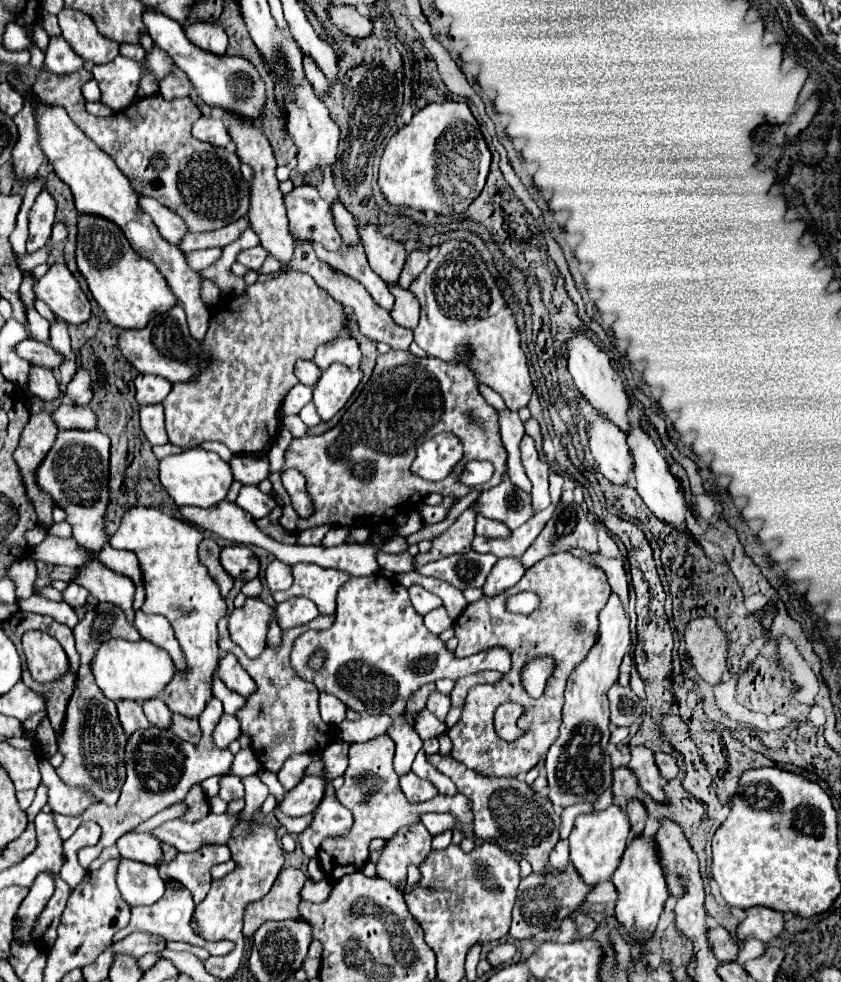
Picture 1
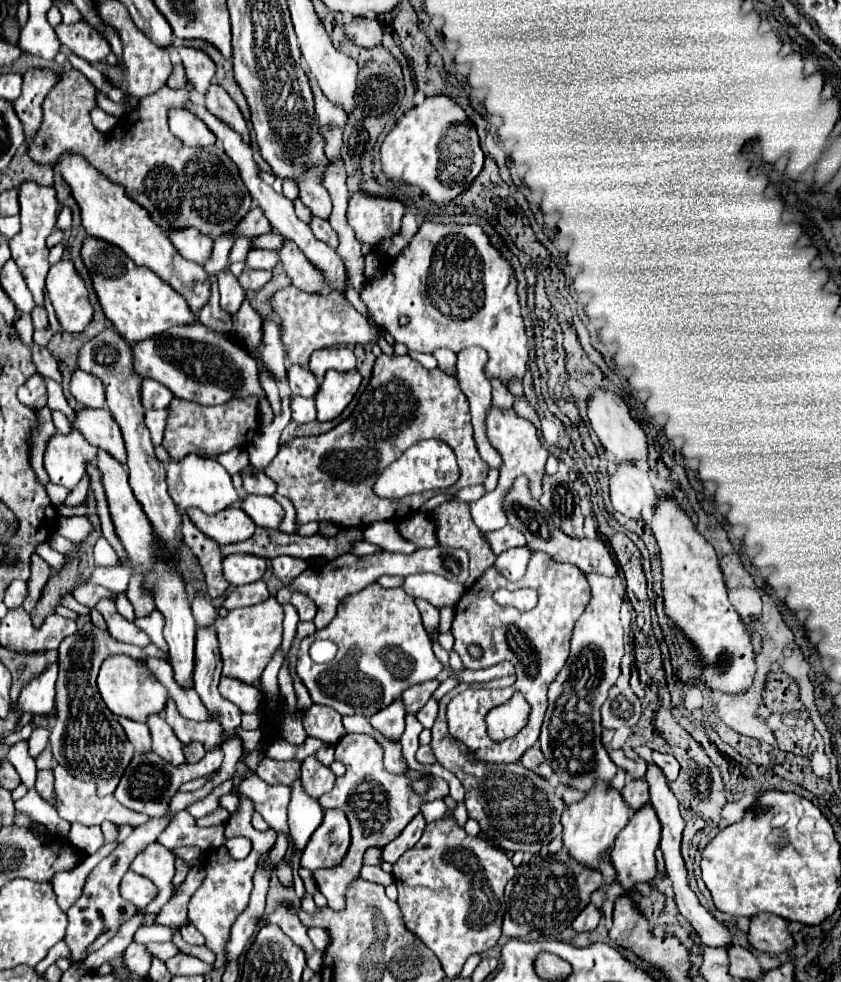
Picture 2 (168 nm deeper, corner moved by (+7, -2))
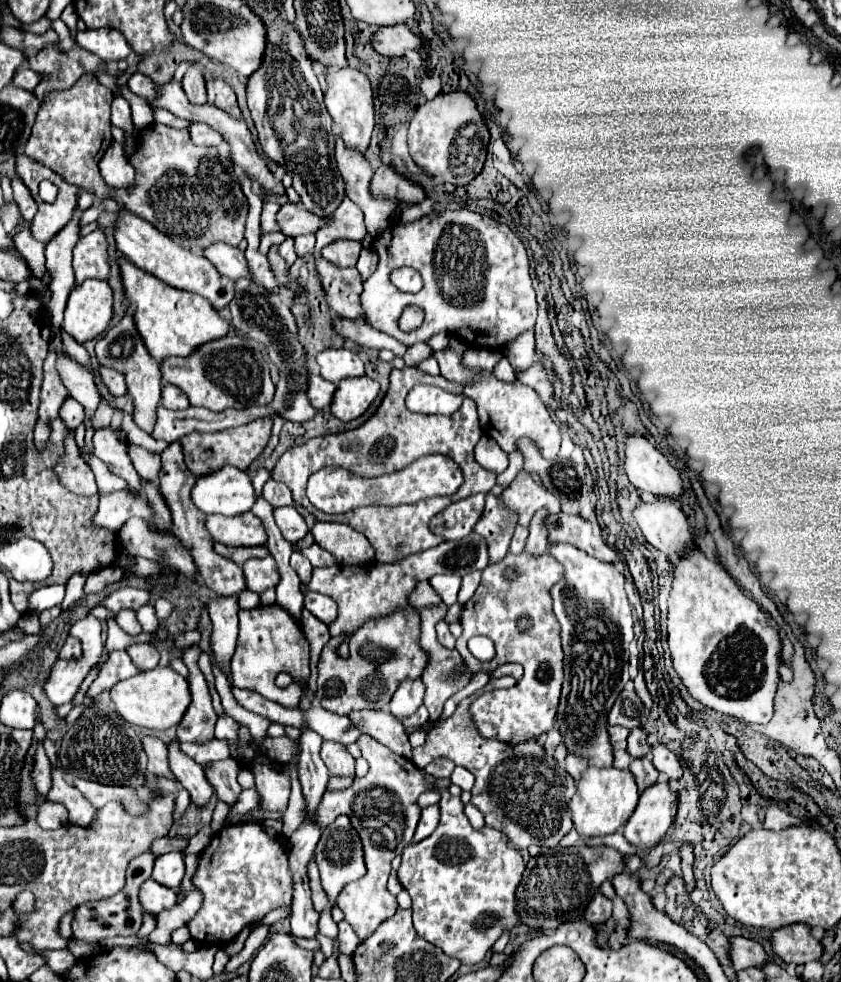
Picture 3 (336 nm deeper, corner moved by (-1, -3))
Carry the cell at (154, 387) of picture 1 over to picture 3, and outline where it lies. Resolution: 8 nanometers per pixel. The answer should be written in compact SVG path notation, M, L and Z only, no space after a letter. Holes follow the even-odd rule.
M175 385L163 387L161 399L163 399L163 407L167 407L167 409L187 409L189 407L187 395L179 387L175 387Z

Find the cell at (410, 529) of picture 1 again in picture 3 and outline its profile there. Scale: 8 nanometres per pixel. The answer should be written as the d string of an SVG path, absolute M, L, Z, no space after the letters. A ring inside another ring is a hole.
M497 495L487 497L487 511L475 525L475 533L483 535L489 543L489 561L503 559L507 555L513 531L517 527L517 513L507 509Z

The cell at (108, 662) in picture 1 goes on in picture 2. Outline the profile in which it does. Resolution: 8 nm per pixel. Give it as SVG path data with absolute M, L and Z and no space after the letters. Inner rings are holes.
M115 654L105 658L97 676L97 686L99 686L101 698L105 700L107 708L113 714L127 716L139 722L145 722L147 716L151 714L159 714L165 708L165 702L169 698L167 688L155 678L155 674L147 668L145 662L133 660L131 656L125 656L125 654Z

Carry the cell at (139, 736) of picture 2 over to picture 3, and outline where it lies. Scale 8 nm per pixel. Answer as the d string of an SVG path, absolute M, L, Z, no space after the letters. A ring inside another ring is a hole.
M143 737L143 747L149 757L147 771L155 777L165 777L165 779L175 781L175 775L171 773L171 767L169 767L169 751L165 743L157 737Z

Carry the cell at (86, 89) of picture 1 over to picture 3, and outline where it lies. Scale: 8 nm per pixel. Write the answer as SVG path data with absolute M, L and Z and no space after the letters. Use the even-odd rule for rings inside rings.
M152 109L152 113L155 119L155 122L162 123L174 128L188 128L192 123L191 121L184 120L176 117L171 112L165 109Z

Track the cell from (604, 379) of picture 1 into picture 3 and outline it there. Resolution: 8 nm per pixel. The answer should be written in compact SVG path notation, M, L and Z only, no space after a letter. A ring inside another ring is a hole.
M629 435L625 447L625 471L641 493L679 501L685 495L677 469L645 437Z

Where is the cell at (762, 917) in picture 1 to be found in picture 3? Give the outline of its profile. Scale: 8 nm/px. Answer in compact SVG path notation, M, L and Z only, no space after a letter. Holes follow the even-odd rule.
M801 923L775 931L771 945L785 963L805 965L823 957L823 945L811 935L811 929Z

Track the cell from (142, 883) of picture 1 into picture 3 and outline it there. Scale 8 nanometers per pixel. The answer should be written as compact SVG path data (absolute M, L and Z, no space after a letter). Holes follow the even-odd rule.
M147 879L143 885L141 885L141 891L139 891L139 901L143 905L143 909L151 915L157 915L165 909L171 909L175 903L177 903L177 895L175 891L155 883L153 879Z

